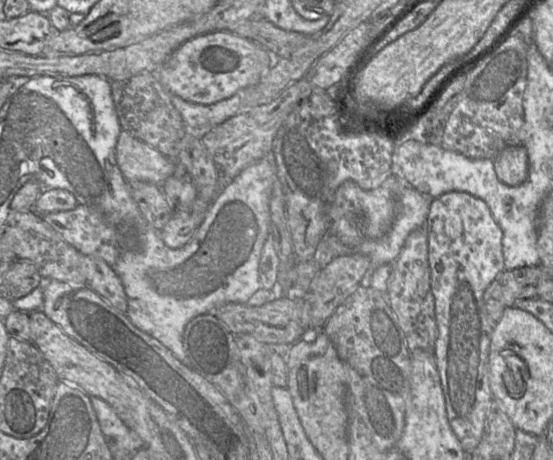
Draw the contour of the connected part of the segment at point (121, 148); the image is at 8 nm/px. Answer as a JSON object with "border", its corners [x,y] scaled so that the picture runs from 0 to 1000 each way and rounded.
{"border":[[[219,283],[210,315],[212,357],[230,393],[291,404],[316,374],[316,350],[266,311]]]}

